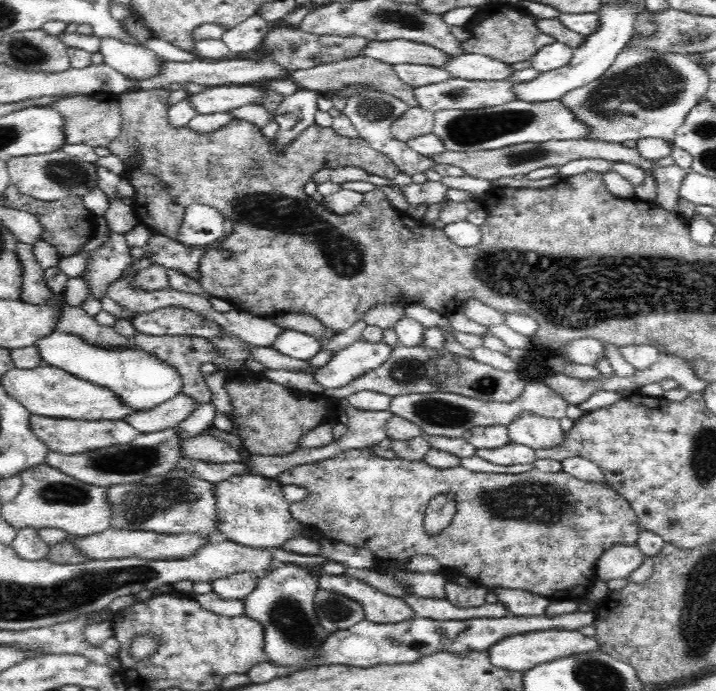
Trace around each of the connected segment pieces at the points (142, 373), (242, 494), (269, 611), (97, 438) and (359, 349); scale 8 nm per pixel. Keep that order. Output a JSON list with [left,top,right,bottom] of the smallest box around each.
[[36,331,184,411],[215,472,305,548],[243,564,330,669],[30,415,141,454],[314,340,394,389]]

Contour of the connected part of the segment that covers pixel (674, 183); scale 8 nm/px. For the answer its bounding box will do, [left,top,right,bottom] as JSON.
[655,165,693,212]

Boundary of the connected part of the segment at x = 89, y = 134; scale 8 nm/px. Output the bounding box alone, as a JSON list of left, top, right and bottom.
[50,93,123,148]

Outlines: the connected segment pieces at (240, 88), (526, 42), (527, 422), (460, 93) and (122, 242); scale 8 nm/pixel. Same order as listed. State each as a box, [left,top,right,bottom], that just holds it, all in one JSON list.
[[189,84,266,115],[460,3,557,65],[506,412,566,451],[414,78,518,113],[81,232,133,316]]

